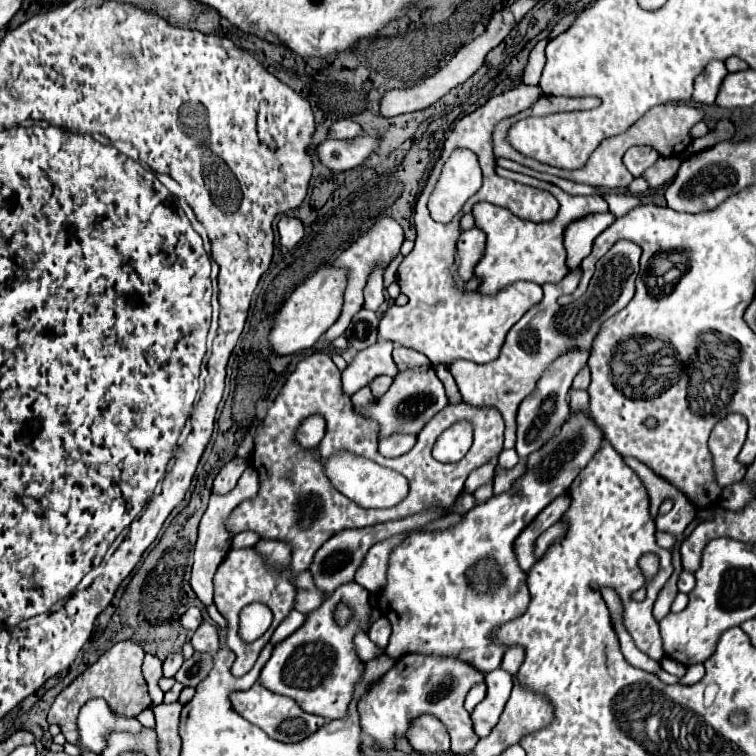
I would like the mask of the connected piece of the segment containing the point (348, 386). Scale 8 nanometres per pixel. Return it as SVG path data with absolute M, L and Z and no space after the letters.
M376 341L374 345L362 349L352 363L348 363L342 373L342 391L346 395L354 395L378 375L398 375L398 367L394 367L392 359L392 345L386 341Z

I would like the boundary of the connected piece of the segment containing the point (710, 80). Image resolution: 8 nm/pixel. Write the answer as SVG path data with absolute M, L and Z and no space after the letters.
M710 61L702 75L698 75L698 79L694 81L694 93L692 93L692 101L696 103L704 103L704 105L712 105L718 93L718 87L722 83L722 79L728 75L724 61Z

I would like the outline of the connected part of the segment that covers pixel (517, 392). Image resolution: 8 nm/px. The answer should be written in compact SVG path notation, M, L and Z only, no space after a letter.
M608 251L596 265L594 277L590 279L590 287L586 295L576 299L574 303L562 307L557 299L563 295L574 293L574 289L580 283L582 269L570 271L560 283L546 283L542 285L543 299L537 305L538 309L530 309L506 335L500 351L500 357L488 365L476 365L470 361L456 359L448 365L452 377L456 379L456 385L462 393L462 399L470 405L492 405L496 407L504 417L504 449L512 449L516 443L516 413L534 387L538 385L538 379L546 373L550 363L558 359L558 355L564 355L572 349L592 349L592 341L596 333L600 331L600 325L624 309L628 301L634 297L634 279L638 275L638 259L640 255L628 255L626 251Z

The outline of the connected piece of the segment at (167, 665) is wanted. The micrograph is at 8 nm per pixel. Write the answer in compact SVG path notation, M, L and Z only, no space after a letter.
M174 653L174 655L168 655L166 657L166 661L164 661L164 677L174 677L176 675L176 671L180 669L180 665L182 665L182 661L184 661L184 657L182 655L178 655L178 653Z

